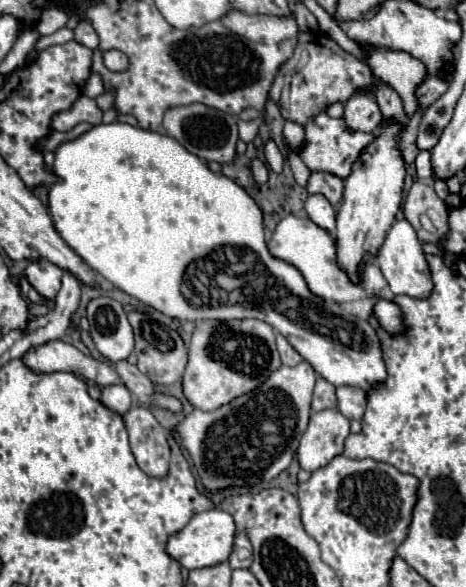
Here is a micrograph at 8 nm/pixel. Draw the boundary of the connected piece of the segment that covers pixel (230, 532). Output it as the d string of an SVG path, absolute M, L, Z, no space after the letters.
M209 509L203 513L197 513L185 529L181 529L177 535L173 535L167 543L167 551L171 557L175 557L185 569L201 569L201 567L213 567L217 563L223 563L229 559L233 551L233 539L235 539L235 521L233 517L223 509Z

